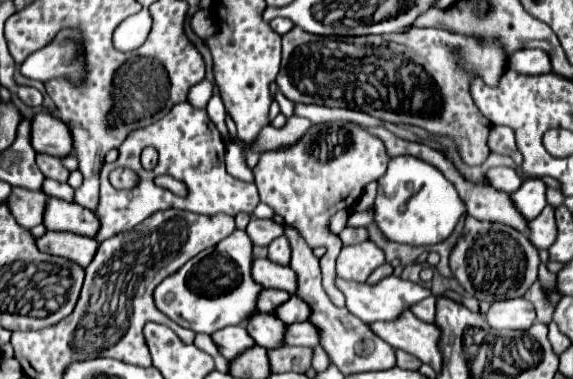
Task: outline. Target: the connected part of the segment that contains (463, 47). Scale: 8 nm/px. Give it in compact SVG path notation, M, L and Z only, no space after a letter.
M293 28L283 36L283 60L275 82L291 102L359 110L391 124L413 124L425 128L435 136L449 136L453 138L461 160L469 166L479 166L491 154L487 144L491 122L477 110L469 94L469 74L465 74L455 64L459 62L459 56L453 56L447 48L459 48L459 56L467 58L473 64L473 68L469 68L469 74L479 74L489 86L497 86L507 70L507 52L501 46L499 38L465 36L443 28L409 28L401 34L371 34L347 38L317 36L301 28Z

